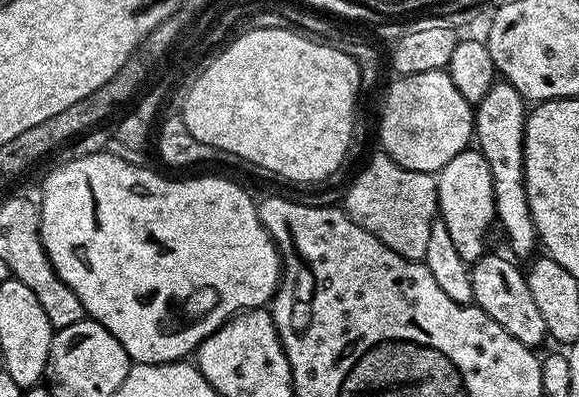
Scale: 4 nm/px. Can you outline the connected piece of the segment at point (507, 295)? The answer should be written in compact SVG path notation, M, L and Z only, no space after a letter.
M484 254L480 260L470 265L473 303L481 310L485 310L485 314L489 314L493 322L505 326L505 330L509 330L509 334L513 334L517 342L535 350L538 349L537 346L542 340L548 339L545 321L542 320L541 313L538 312L537 305L533 302L533 294L529 294L524 269L518 268L514 264L516 261L511 260L506 260L503 256Z

